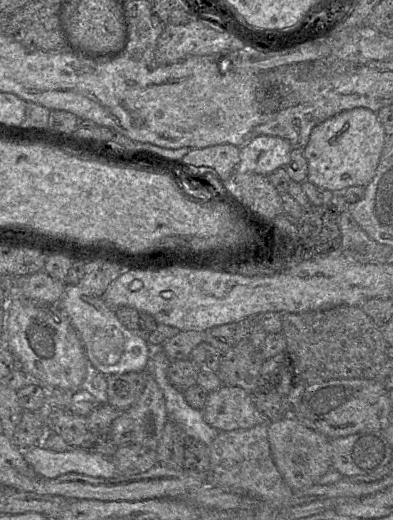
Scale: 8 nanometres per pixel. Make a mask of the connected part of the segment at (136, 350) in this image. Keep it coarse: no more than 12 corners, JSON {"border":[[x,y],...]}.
{"border":[[66,284],[58,304],[93,373],[147,369],[152,347],[102,297]]}

